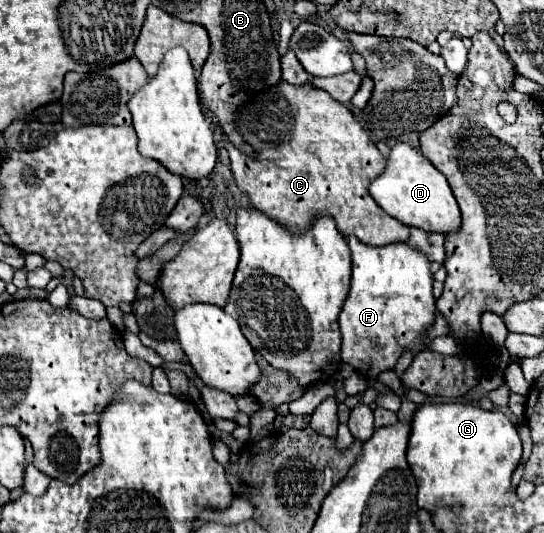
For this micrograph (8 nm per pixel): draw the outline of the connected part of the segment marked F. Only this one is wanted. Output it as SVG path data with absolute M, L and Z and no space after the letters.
M349 235L347 241L351 247L351 255L353 255L353 275L351 275L349 295L339 315L339 325L341 325L341 335L343 335L341 359L343 363L349 363L357 373L369 379L375 379L381 371L393 369L393 365L397 363L399 355L405 349L419 353L429 347L429 345L423 345L419 337L431 327L433 315L435 315L433 275L429 269L431 261L427 259L425 253L411 247L407 241L399 241L399 243L391 243L383 247L365 245L355 235Z

